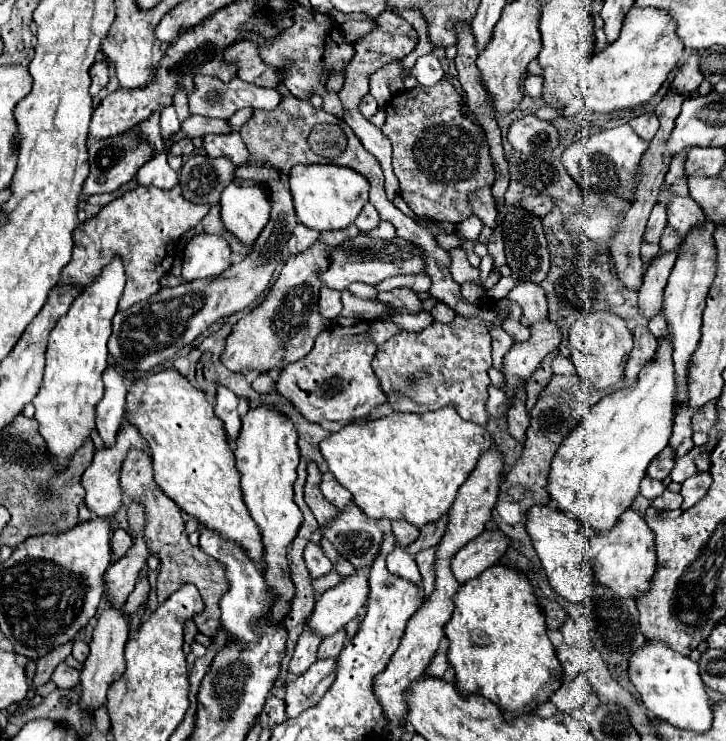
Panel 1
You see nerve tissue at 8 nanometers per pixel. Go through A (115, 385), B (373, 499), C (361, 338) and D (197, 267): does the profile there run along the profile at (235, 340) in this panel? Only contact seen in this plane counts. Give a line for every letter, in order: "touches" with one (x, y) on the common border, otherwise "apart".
A: apart
B: apart
C: touches (309, 351)
D: apart

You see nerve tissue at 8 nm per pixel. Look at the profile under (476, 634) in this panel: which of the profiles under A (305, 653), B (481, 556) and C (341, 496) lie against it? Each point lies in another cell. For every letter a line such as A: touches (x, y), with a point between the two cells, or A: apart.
A: apart
B: touches (480, 574)
C: apart

